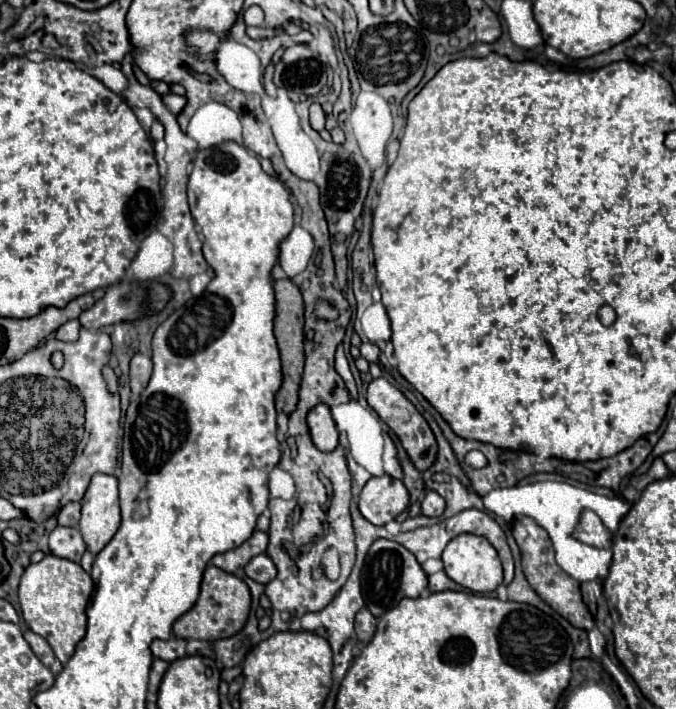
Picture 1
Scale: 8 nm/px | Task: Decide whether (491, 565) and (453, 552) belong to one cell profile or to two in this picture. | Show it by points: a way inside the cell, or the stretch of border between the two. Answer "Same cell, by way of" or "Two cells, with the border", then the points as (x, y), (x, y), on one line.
Same cell, by way of (488, 564), (466, 562)

